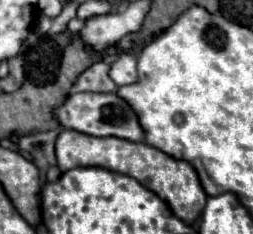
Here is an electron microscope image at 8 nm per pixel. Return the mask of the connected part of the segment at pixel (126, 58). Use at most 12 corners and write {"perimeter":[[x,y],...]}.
{"perimeter":[[122,54],[110,68],[116,86],[138,80],[136,60]]}

